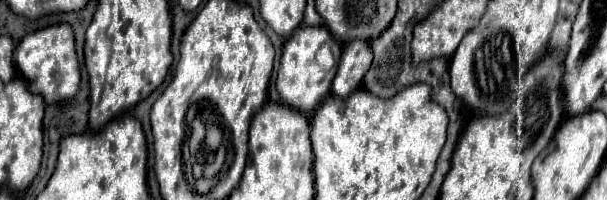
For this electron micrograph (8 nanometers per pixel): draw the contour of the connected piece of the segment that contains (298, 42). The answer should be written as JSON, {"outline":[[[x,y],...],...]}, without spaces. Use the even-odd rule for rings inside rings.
{"outline":[[[300,25],[296,29],[296,33],[286,41],[284,51],[282,51],[282,63],[280,63],[280,71],[278,71],[278,79],[276,79],[276,89],[280,93],[282,103],[300,111],[300,113],[310,113],[324,101],[324,97],[330,93],[330,85],[332,85],[332,79],[336,75],[336,69],[324,71],[316,63],[316,53],[322,45],[328,45],[332,49],[332,55],[338,63],[340,45],[334,41],[334,37],[328,33],[326,27]]]}

